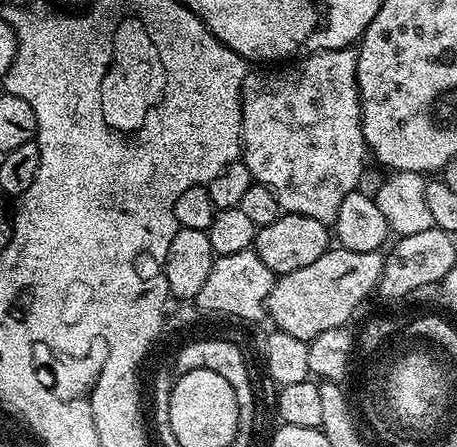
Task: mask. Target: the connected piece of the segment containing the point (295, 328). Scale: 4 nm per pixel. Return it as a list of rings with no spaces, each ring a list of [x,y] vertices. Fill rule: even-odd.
[[[340,246],[330,247],[329,251],[323,254],[323,258],[310,262],[308,266],[303,266],[299,270],[291,270],[291,274],[276,277],[267,305],[268,319],[273,319],[272,327],[276,331],[292,334],[306,342],[323,334],[323,330],[346,327],[350,323],[348,320],[356,314],[357,307],[372,292],[374,295],[378,291],[384,269],[385,256],[381,252],[356,252]]]

